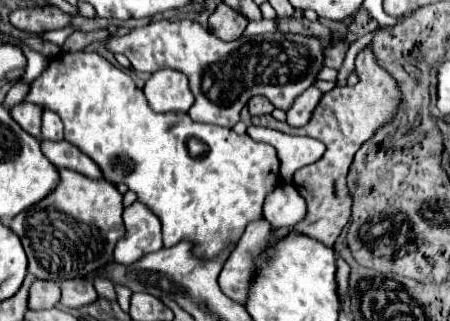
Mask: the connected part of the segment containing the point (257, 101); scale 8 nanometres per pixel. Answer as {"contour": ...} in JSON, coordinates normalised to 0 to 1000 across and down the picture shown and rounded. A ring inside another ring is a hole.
{"contour":[[[558,302],[549,333],[553,333],[558,358],[589,358],[589,352],[602,352],[611,340],[607,321],[598,321],[598,308],[589,308],[589,302]]]}

